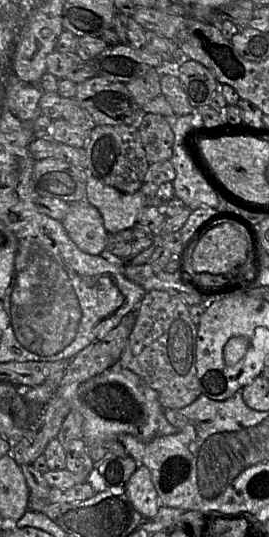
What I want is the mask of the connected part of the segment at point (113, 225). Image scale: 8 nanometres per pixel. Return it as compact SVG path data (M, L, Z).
M88 172L85 200L98 209L108 234L132 229L146 206L146 195L140 190L123 193Z

